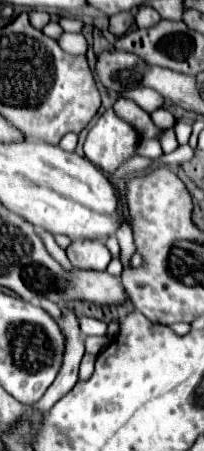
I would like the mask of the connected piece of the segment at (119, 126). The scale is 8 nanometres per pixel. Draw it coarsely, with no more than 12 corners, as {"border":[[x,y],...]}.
{"border":[[110,108],[90,128],[84,156],[112,174],[134,156],[138,132]]}

